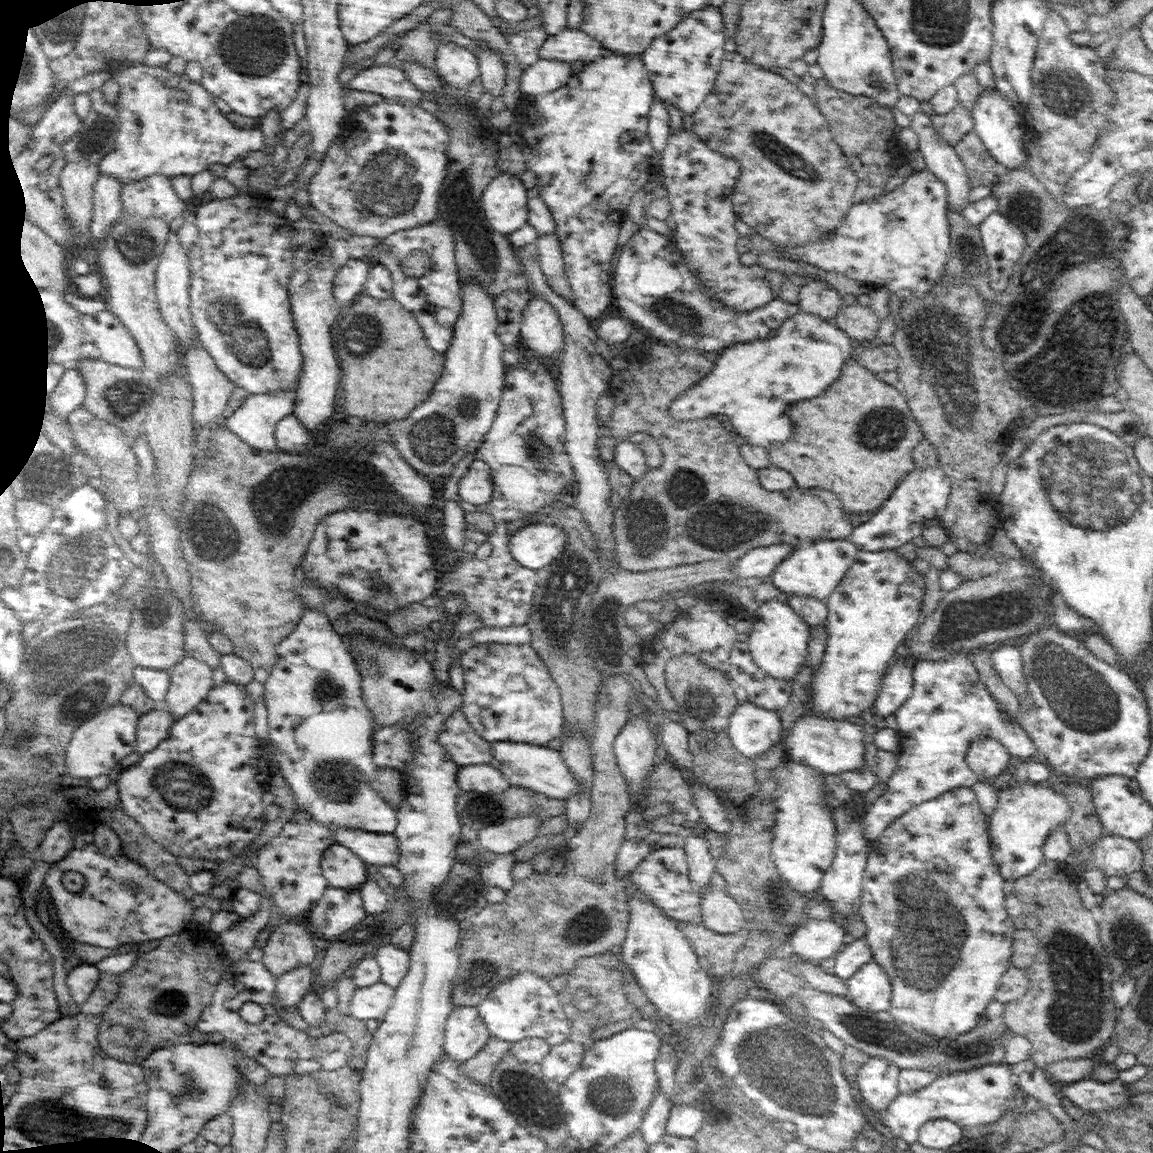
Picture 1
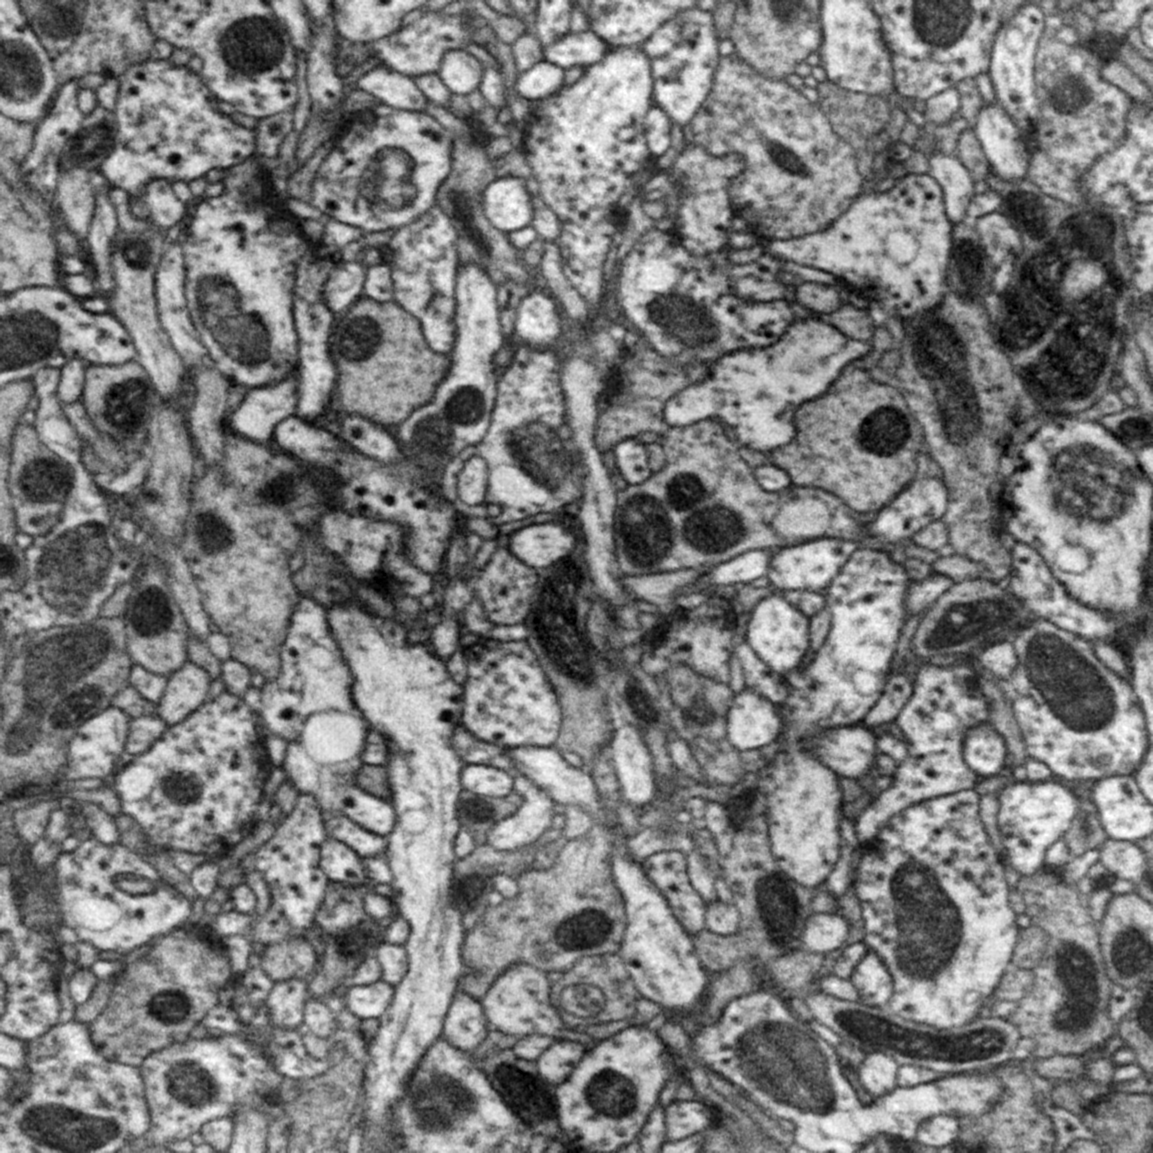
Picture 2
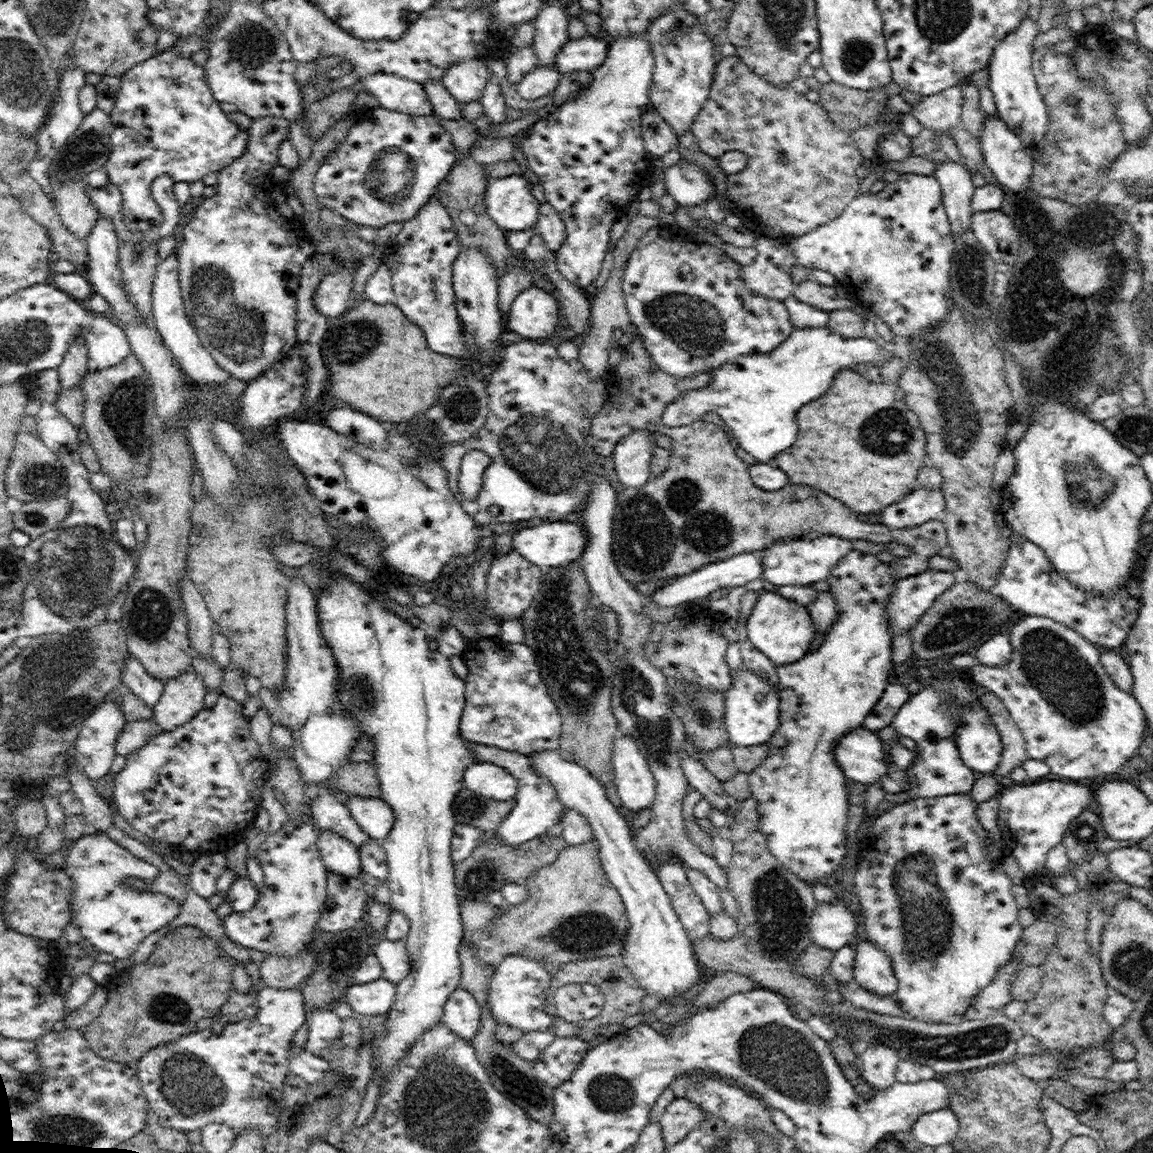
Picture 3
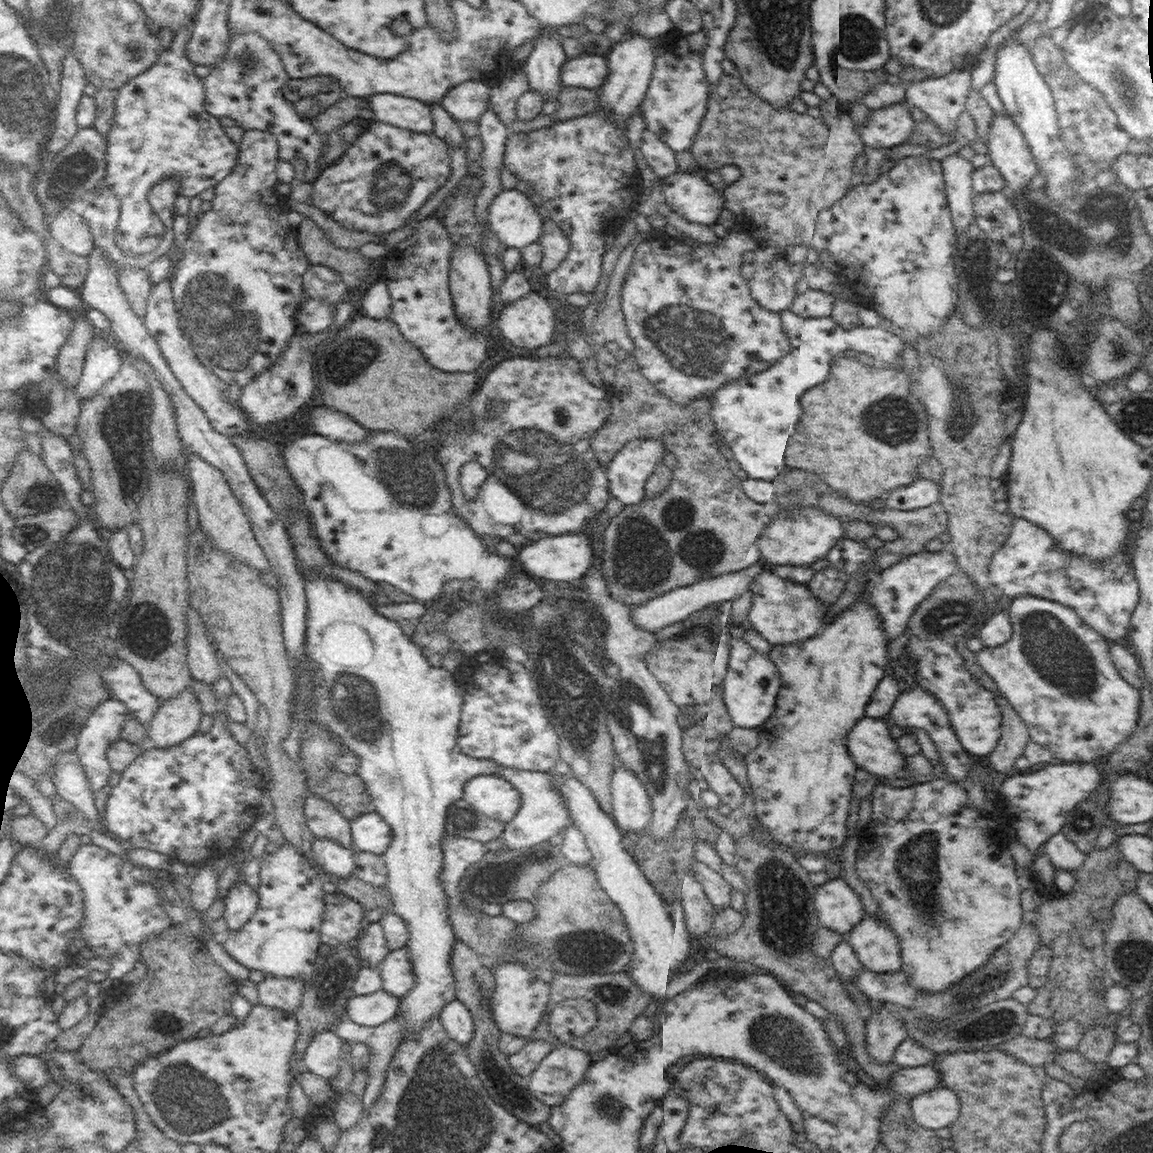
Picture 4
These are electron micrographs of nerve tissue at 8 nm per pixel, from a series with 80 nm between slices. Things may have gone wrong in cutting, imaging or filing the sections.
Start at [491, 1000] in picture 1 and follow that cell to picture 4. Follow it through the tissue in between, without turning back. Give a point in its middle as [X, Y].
[521, 997]

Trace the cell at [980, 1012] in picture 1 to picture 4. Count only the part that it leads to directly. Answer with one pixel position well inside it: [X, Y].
[943, 875]

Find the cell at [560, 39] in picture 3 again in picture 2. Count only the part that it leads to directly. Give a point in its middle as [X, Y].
[554, 17]

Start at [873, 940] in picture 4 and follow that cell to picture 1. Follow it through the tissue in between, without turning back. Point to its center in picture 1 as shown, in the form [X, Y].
[870, 988]

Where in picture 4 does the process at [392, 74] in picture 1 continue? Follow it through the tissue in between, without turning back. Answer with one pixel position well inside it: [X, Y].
[414, 115]

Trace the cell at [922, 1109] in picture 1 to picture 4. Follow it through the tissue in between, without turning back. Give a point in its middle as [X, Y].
[754, 1020]

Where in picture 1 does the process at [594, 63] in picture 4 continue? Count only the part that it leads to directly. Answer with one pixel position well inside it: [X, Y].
[569, 46]

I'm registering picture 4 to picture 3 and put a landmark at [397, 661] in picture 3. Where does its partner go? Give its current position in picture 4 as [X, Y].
[395, 675]

